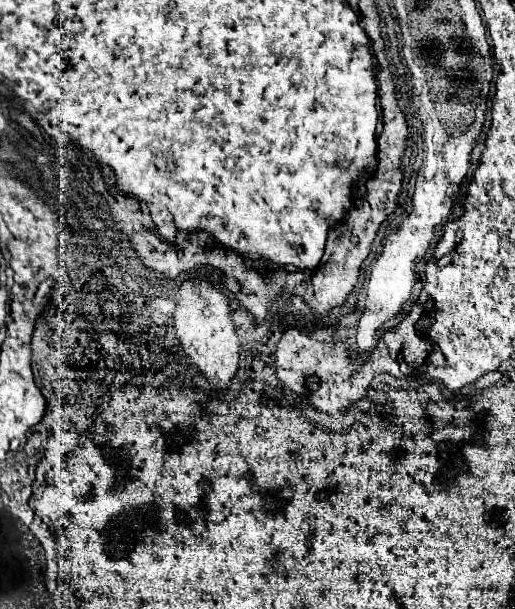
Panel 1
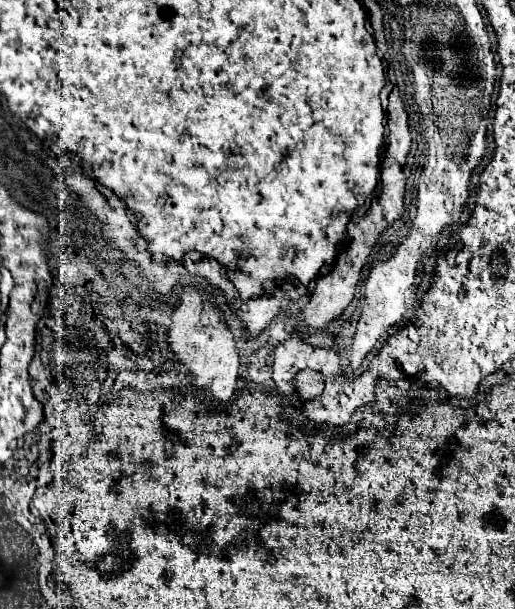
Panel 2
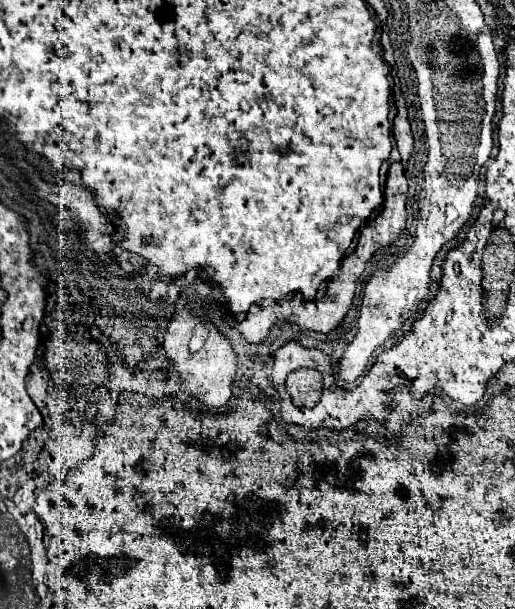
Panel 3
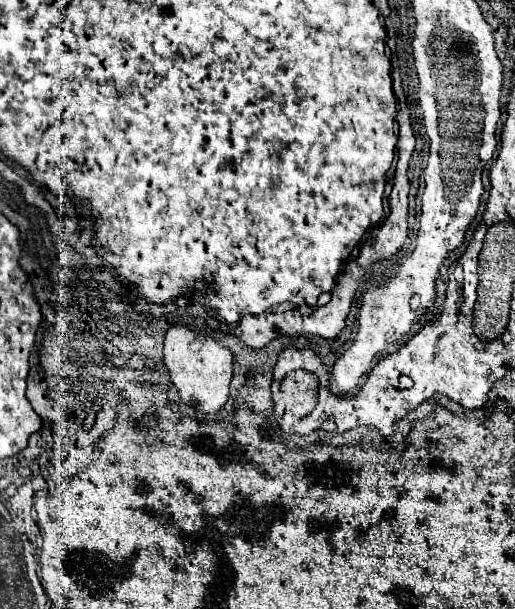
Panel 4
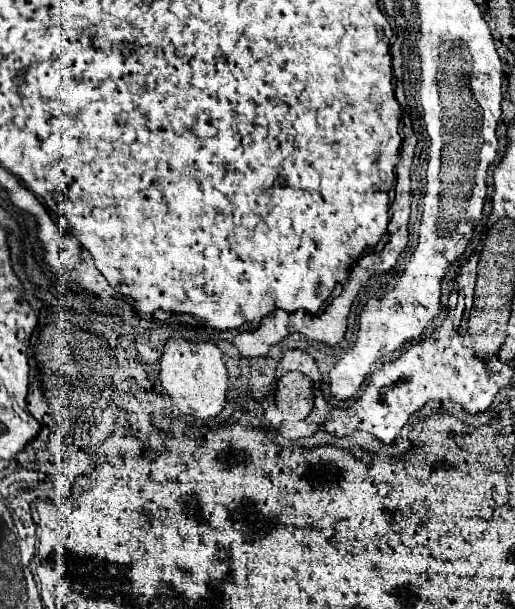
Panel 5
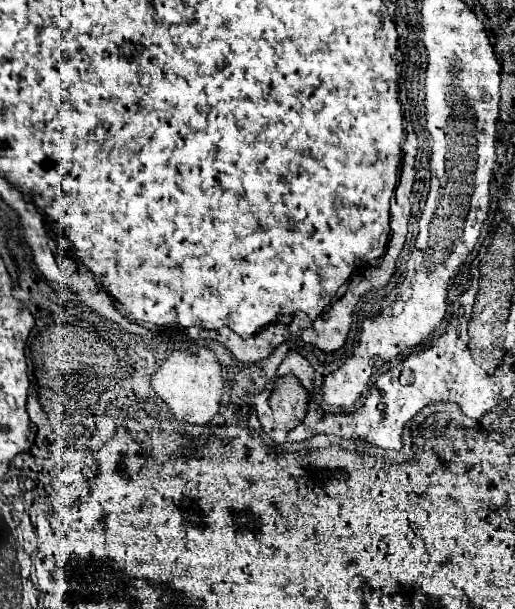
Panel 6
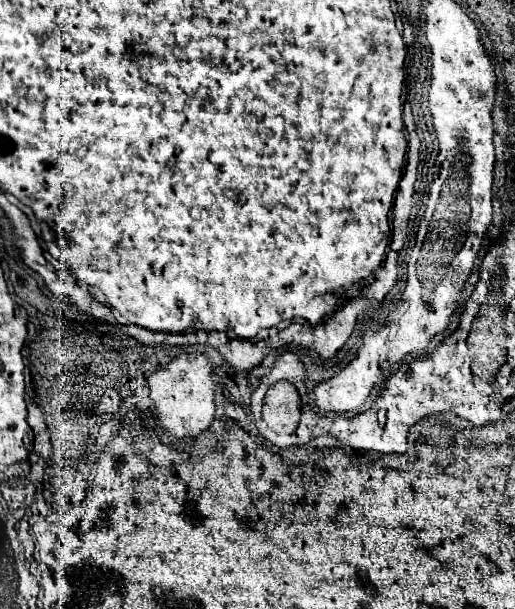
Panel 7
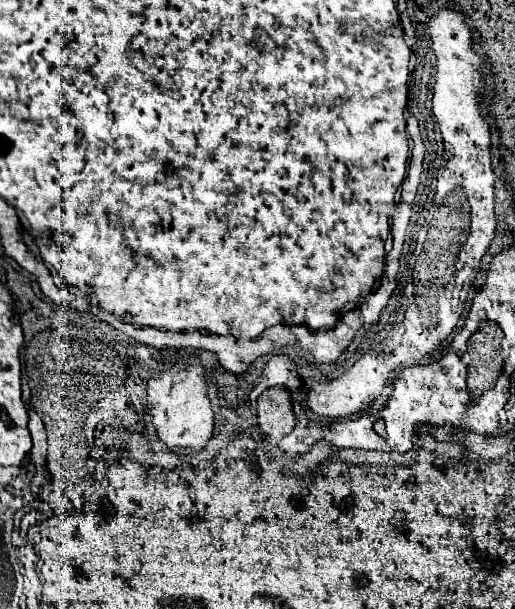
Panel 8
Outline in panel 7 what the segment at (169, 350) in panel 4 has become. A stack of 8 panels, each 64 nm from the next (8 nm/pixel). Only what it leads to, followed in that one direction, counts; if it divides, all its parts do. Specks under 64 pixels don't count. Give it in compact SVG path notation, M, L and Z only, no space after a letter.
M178 354L164 370L148 376L148 396L154 404L152 414L160 428L178 440L196 440L214 420L214 380L212 366L204 354Z

